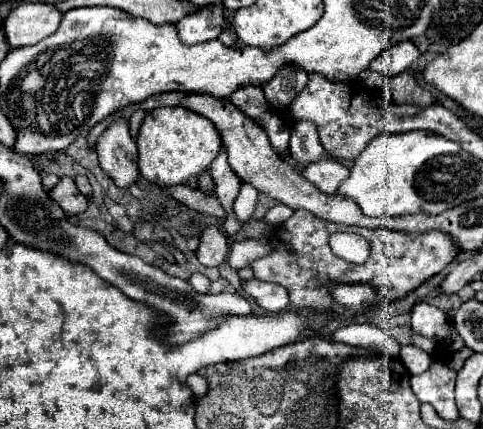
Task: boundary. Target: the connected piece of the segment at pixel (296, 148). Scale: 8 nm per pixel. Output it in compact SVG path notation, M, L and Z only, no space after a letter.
M302 121L300 125L290 129L290 151L300 167L328 157L320 143L318 129L312 121Z

